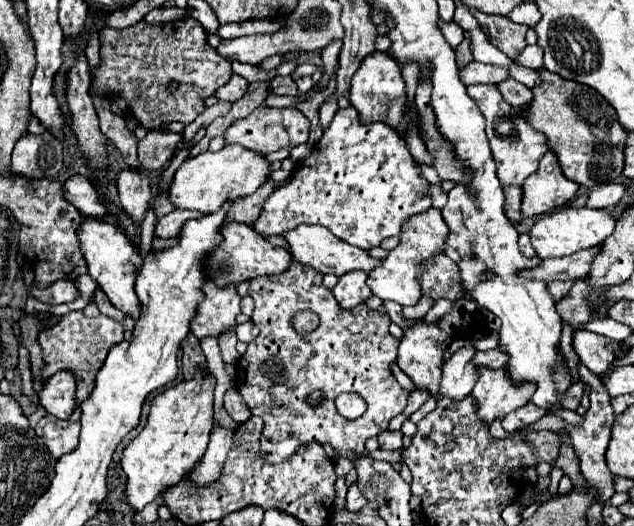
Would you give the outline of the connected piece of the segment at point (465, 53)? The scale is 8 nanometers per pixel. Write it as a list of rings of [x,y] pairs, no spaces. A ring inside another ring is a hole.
[[[464,32],[464,40],[456,46],[456,64],[462,70],[472,60],[474,60],[474,56],[472,56],[472,50],[470,50],[470,34]]]

